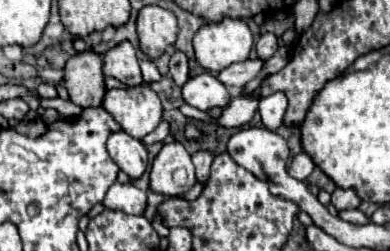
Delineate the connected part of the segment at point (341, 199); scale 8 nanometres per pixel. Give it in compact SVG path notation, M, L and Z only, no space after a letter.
M336 188L336 190L332 192L332 204L336 206L336 210L352 210L352 208L358 208L360 198L356 196L354 190Z

